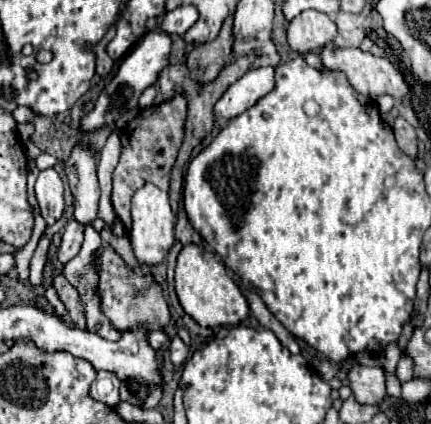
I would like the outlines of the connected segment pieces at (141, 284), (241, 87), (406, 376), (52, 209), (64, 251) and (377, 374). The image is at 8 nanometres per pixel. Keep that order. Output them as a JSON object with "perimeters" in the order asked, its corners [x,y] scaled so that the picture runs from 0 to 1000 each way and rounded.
{"perimeters":[[[[239,575],[220,599],[220,627],[230,632],[230,679],[220,684],[220,693],[230,698],[239,741],[253,750],[267,778],[290,783],[318,769],[350,783],[374,778],[397,759],[397,736],[378,703],[378,684],[355,660],[355,651],[332,651],[304,637],[253,575]]],[[[629,156],[573,165],[499,245],[499,283],[536,283],[582,255],[601,231],[624,222],[638,208],[633,170],[638,160]]],[[[935,840],[916,868],[916,887],[926,892],[926,901],[944,901],[958,892],[958,849],[949,840]]],[[[123,396],[90,406],[90,420],[81,429],[81,458],[95,486],[95,509],[109,514],[109,528],[128,528],[146,505],[151,472],[146,429]]],[[[160,519],[146,547],[142,580],[132,585],[132,613],[142,623],[155,623],[183,594],[188,571],[193,571],[193,528],[183,528],[179,519]]],[[[824,858],[805,877],[819,934],[838,953],[879,953],[893,939],[893,882],[884,868]]]]}

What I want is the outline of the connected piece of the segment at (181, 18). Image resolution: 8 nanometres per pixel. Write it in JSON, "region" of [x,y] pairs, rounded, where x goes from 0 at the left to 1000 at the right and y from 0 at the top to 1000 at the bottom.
{"region":[[[415,14],[406,24],[383,28],[383,42],[374,52],[374,71],[387,80],[429,80],[452,47],[462,42],[462,28],[452,14]]]}

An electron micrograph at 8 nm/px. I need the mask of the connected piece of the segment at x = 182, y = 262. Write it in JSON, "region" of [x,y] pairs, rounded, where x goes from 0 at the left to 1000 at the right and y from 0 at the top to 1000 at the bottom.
{"region":[[[429,575],[411,604],[406,632],[406,689],[425,731],[466,769],[545,769],[578,745],[578,717],[564,689],[531,651],[517,618],[503,604],[457,575]]]}

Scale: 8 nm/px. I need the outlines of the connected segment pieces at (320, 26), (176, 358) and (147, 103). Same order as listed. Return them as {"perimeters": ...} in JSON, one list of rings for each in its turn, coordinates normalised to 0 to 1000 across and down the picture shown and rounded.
{"perimeters":[[[[703,24],[684,38],[666,66],[666,99],[675,118],[708,127],[722,118],[745,118],[782,85],[777,52],[735,24]]],[[[401,797],[401,802],[397,802],[392,830],[397,830],[397,854],[401,854],[406,863],[420,863],[420,858],[434,849],[434,840],[439,840],[439,821],[425,811],[420,797]]],[[[360,200],[341,208],[320,236],[323,257],[336,257],[357,248],[364,208]]]]}

